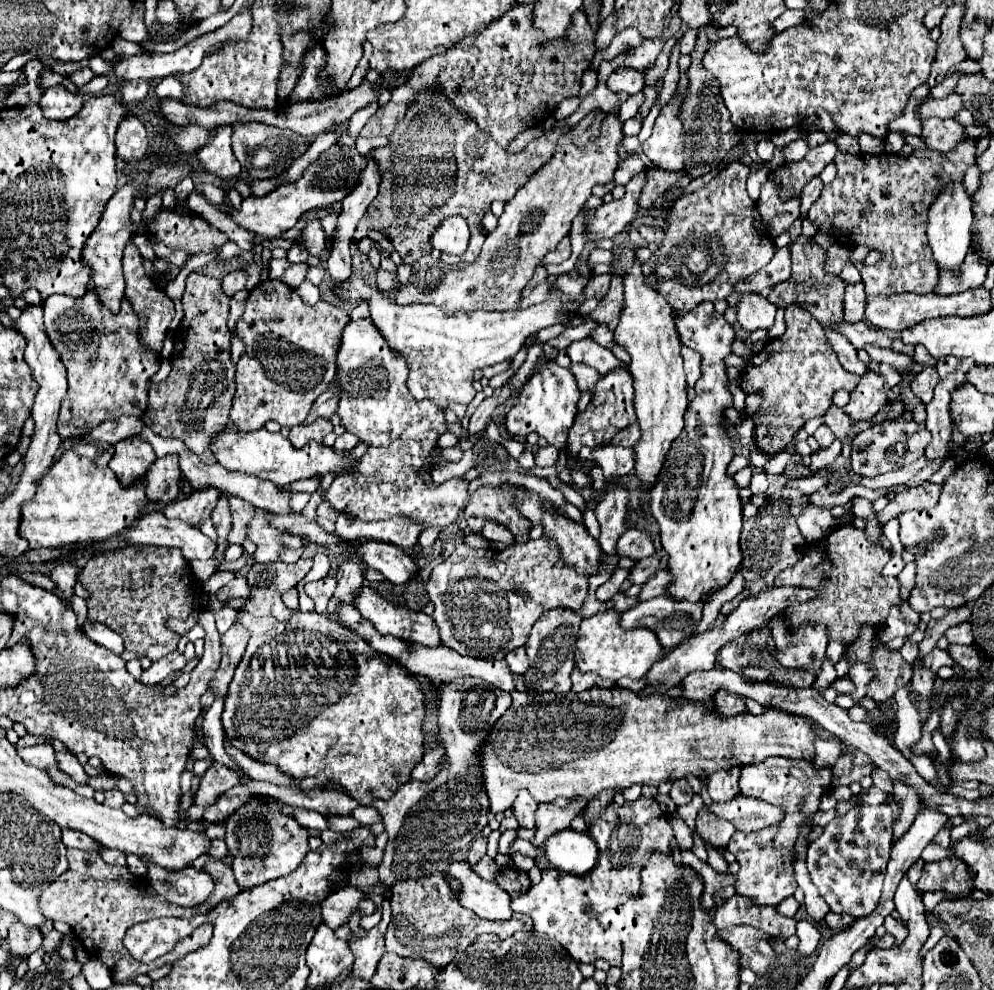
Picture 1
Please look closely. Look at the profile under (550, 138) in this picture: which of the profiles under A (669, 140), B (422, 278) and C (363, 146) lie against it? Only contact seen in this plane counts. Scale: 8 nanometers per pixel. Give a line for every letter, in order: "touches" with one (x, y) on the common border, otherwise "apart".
A: apart
B: touches (540, 167)
C: touches (383, 146)

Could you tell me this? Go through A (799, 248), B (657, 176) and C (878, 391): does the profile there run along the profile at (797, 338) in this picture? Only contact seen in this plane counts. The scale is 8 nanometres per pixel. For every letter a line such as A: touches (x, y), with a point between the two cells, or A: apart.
A: touches (825, 336)
B: apart
C: touches (856, 385)

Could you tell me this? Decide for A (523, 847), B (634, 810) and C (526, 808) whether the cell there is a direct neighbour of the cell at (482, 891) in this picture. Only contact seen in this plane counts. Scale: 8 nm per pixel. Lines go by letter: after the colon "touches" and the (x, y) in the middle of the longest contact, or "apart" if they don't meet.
A: apart
B: touches (510, 906)
C: apart

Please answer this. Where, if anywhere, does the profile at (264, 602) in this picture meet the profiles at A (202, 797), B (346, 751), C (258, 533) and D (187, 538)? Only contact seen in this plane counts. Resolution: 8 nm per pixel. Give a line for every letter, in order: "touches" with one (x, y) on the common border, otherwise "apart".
A: apart
B: touches (266, 615)
C: touches (265, 561)
D: apart

